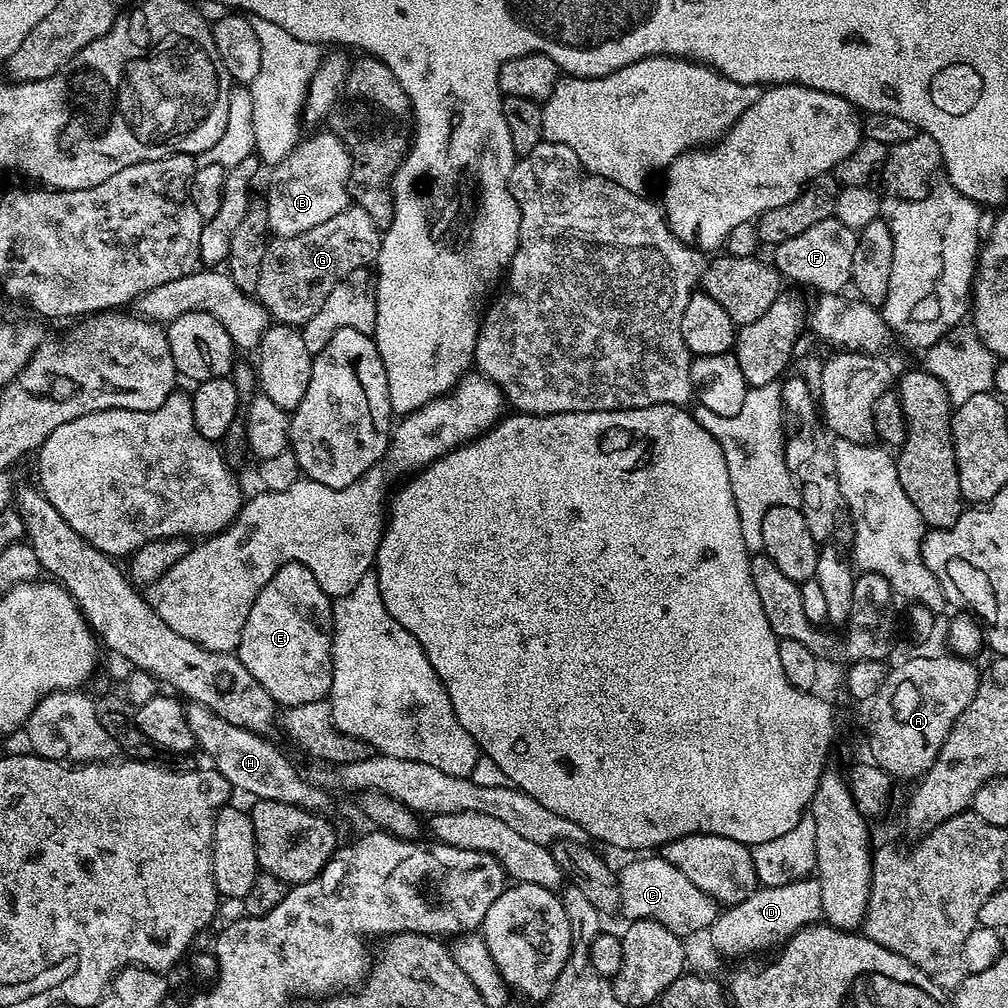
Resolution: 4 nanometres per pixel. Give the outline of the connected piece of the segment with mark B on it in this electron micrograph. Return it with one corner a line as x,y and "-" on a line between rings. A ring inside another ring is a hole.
331,130
318,133
309,144
297,143
296,149
271,172
266,199
268,230
273,237
306,234
306,230
322,226
322,222
350,207
352,159
348,147

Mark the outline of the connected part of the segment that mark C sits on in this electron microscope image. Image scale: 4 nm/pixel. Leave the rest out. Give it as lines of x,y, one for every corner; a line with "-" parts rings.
663,855
641,856
644,856
641,860
632,860
624,869
619,869
616,878
620,895
619,915
625,916
625,921
628,922
653,920
681,938
689,938
695,932
703,933
709,929
718,915
716,901
698,890
698,886
694,886
694,882
690,882
690,878
686,878
678,866
666,862

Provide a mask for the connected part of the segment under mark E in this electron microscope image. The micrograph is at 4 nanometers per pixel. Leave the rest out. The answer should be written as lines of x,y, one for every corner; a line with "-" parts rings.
287,564
279,568
274,574
274,578
270,578
270,582
266,582
266,586
262,586
258,598
254,598
254,606
250,606
250,614
246,614
246,626
242,626
240,640
236,643
235,655
239,656
242,666
246,666
246,670
250,670
250,674
254,674
254,678
258,678
258,682
262,682
262,690
266,690
266,694
270,694
270,698
276,701
277,705
293,708
302,706
306,702
318,702
331,693
332,605
333,601
324,593
322,586
318,586
318,578
314,578
314,574
301,564

